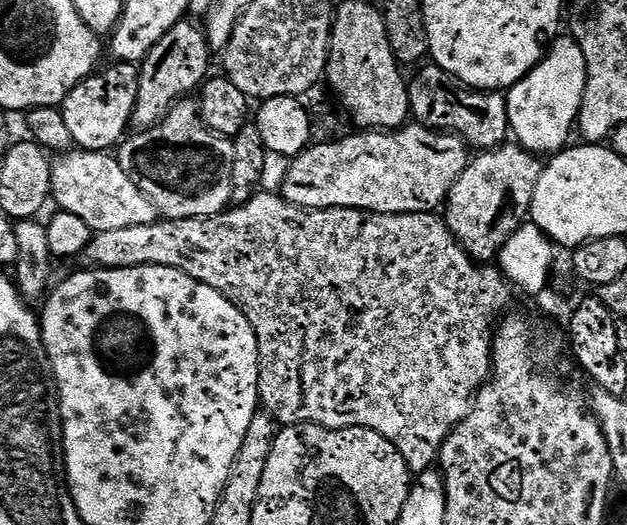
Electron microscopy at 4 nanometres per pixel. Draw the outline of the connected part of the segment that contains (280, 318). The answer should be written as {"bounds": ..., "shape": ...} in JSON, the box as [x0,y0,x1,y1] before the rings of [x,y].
{"bounds":[80,190,512,474],"shape":[[[258,190],[251,200],[229,215],[206,216],[202,220],[159,219],[144,226],[124,226],[124,230],[93,233],[80,257],[81,267],[131,268],[132,266],[168,266],[212,286],[224,294],[248,318],[258,343],[258,398],[261,407],[279,425],[321,424],[323,428],[370,428],[379,432],[404,458],[411,473],[419,474],[435,467],[438,451],[448,434],[463,420],[486,381],[492,375],[493,335],[496,321],[507,311],[512,285],[497,267],[486,266],[481,272],[470,253],[455,240],[441,215],[434,212],[416,214],[380,214],[362,208],[297,208],[277,192]]]}

